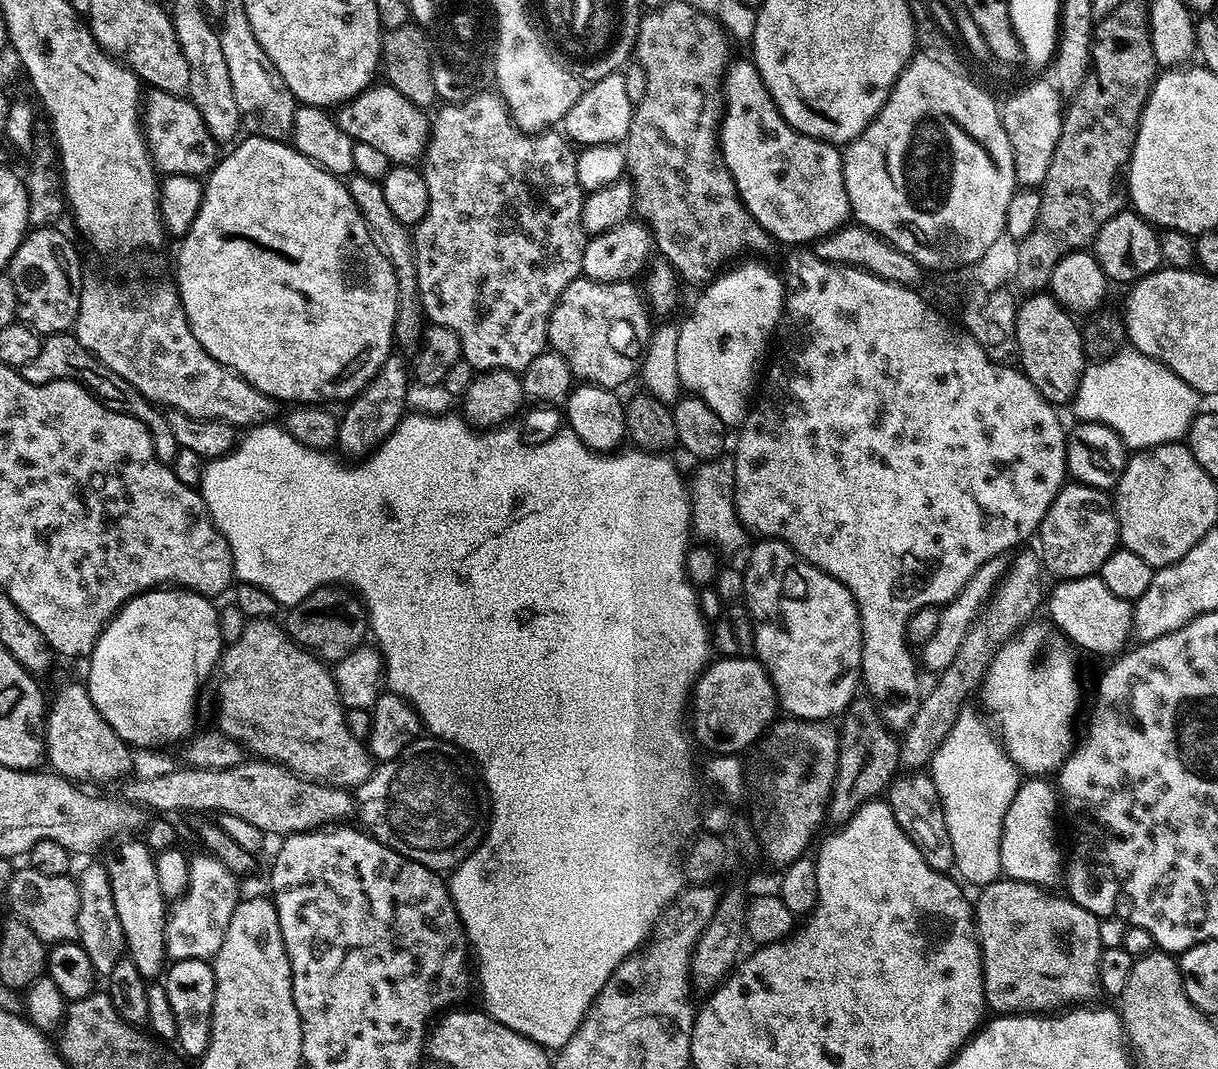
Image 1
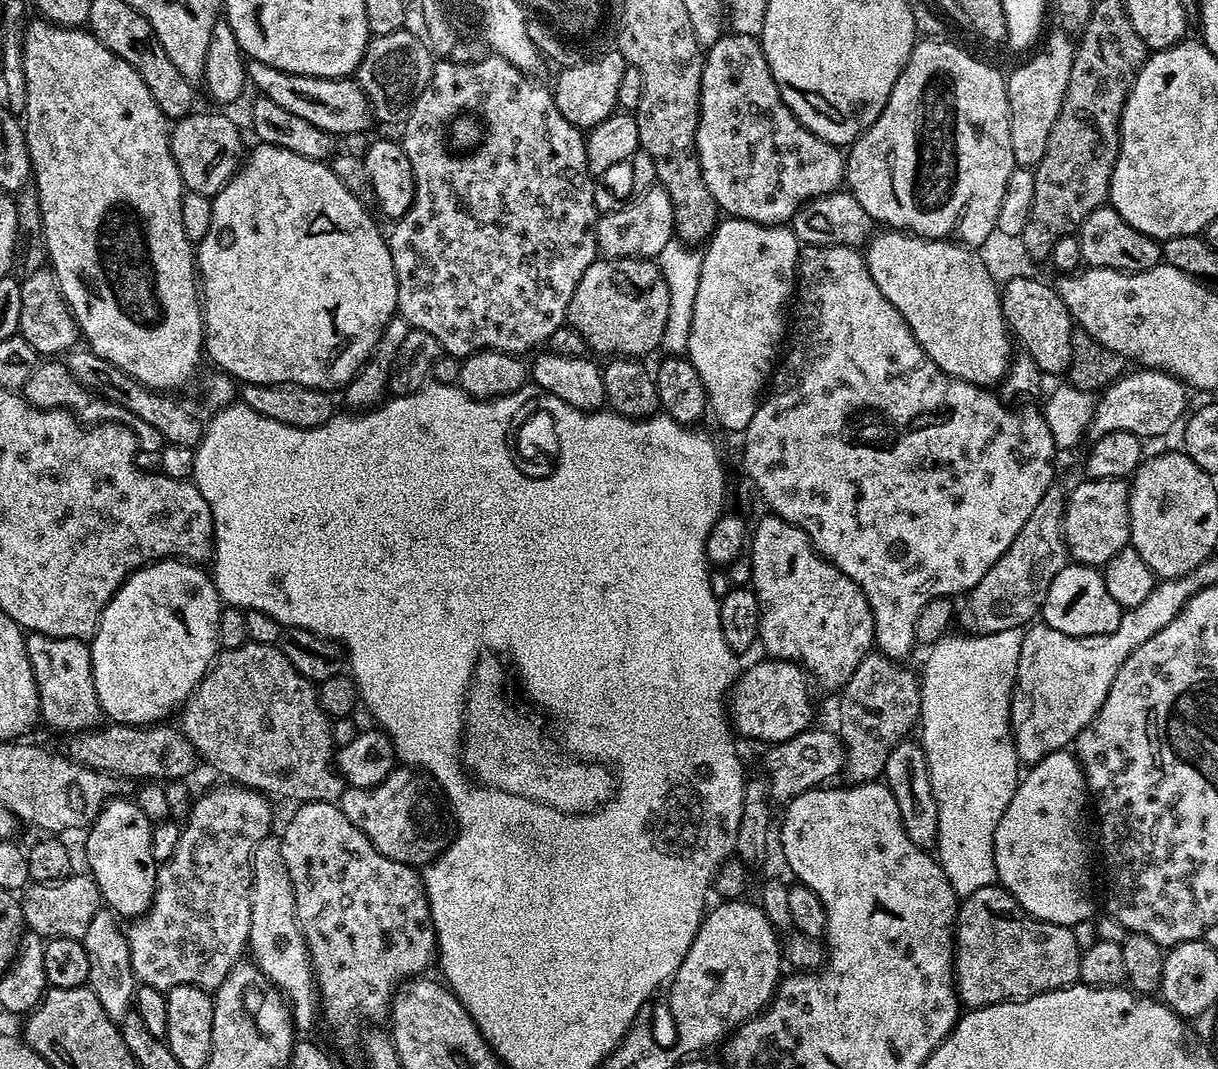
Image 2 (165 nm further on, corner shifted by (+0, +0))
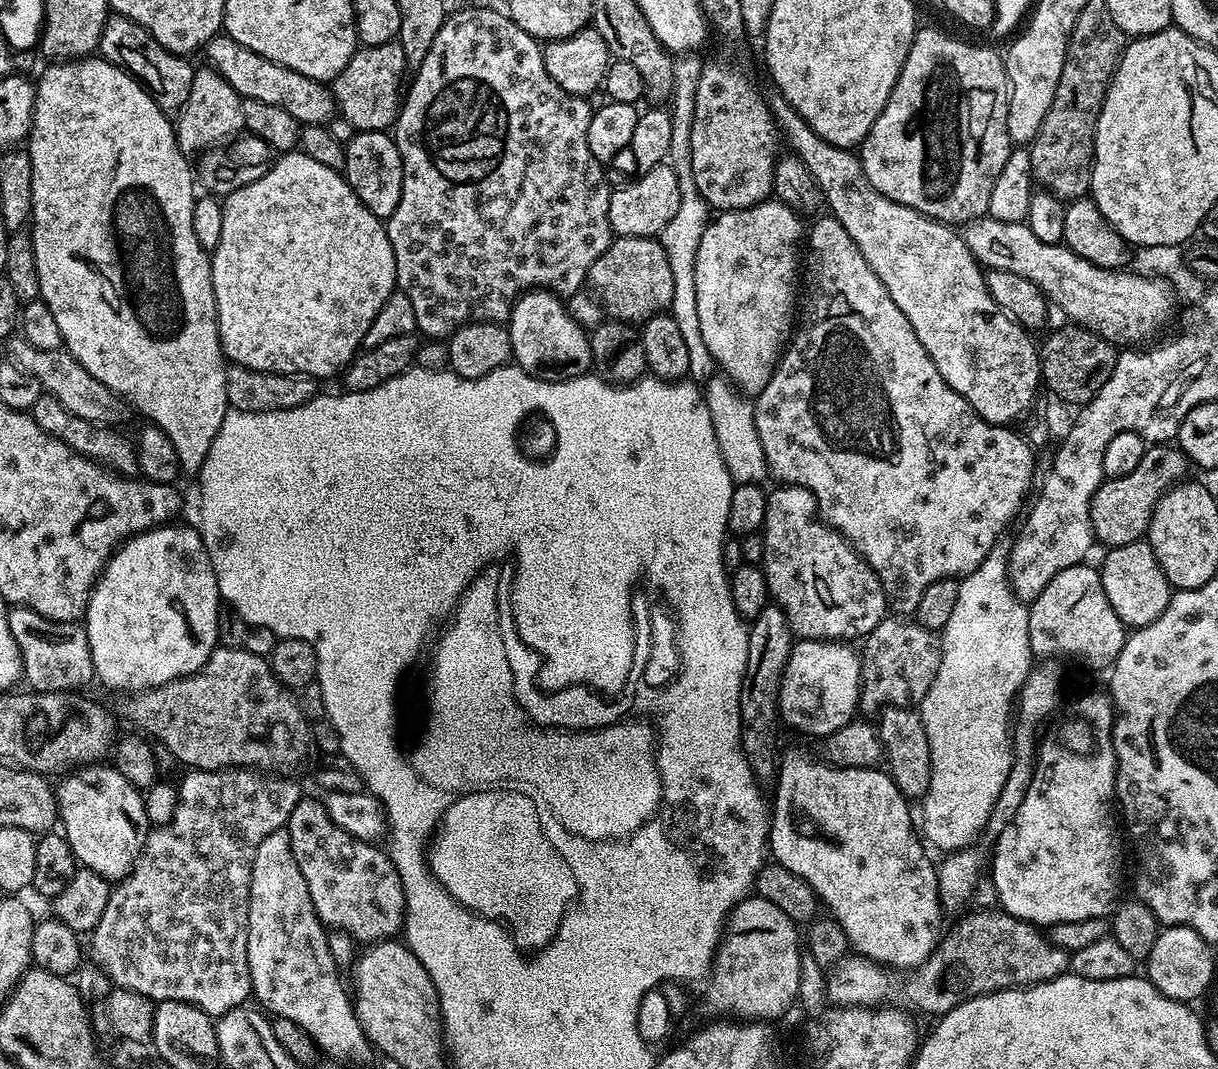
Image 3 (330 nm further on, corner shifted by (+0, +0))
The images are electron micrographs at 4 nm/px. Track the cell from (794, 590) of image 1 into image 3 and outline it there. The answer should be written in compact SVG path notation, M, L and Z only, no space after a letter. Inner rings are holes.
M785 484L776 486L768 492L768 501L766 502L766 518L762 535L766 542L766 554L764 555L763 570L766 574L766 582L768 583L768 595L779 605L780 609L786 614L789 626L792 627L793 633L802 640L834 640L837 642L852 642L857 638L863 638L870 634L870 630L874 630L874 626L878 626L878 622L882 622L886 613L889 611L888 599L884 596L884 591L880 585L879 578L874 574L874 570L865 560L861 560L855 548L840 535L834 528L828 527L823 520L820 519L816 511L816 499L814 494L810 494L810 490L799 488L793 484Z

